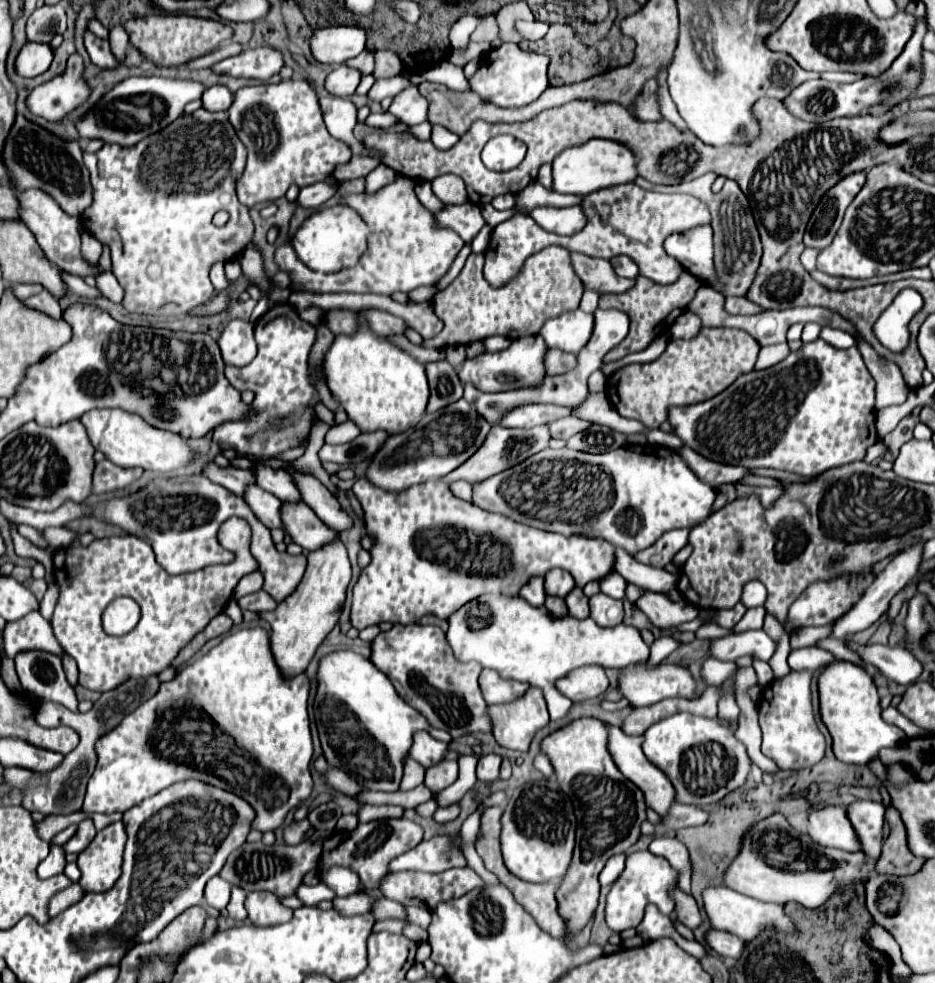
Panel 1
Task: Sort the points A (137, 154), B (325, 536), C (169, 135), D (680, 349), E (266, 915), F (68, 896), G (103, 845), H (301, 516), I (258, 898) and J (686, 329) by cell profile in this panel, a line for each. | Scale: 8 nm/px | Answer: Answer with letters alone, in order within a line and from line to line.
A C
B H
D
E I
F
G
J

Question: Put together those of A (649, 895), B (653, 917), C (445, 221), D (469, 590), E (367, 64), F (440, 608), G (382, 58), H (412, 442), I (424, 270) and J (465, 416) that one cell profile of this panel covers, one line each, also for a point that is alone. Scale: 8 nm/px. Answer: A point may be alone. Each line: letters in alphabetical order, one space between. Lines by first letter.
A
B
C
D F
E
G
H J
I

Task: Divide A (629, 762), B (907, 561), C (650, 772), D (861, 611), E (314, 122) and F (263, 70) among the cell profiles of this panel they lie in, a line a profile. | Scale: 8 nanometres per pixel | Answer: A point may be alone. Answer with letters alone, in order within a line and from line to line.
A C
B D
E
F

